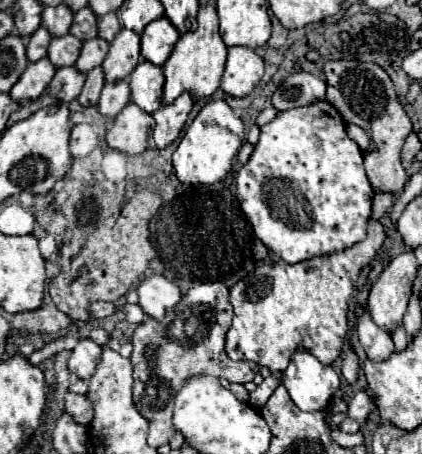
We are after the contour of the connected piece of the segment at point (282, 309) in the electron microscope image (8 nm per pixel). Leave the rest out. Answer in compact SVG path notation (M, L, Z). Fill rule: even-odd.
M371 218L367 238L343 252L297 264L257 266L249 280L239 280L231 288L233 324L227 332L229 358L235 360L237 354L241 360L253 360L273 372L285 370L295 350L311 352L321 364L335 362L347 334L347 302L355 292L357 276L377 256L383 240L383 226ZM235 346L241 352L235 352Z

